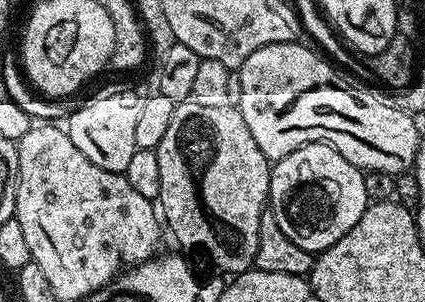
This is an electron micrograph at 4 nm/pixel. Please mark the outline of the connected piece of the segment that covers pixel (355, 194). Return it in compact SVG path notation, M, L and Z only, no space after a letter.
M308 144L291 154L287 154L282 160L276 161L269 170L269 202L268 211L272 212L279 230L295 242L303 250L312 252L326 252L332 244L339 242L359 218L363 218L365 209L371 201L367 196L364 185L364 172L355 167L339 150L335 150L326 144Z

